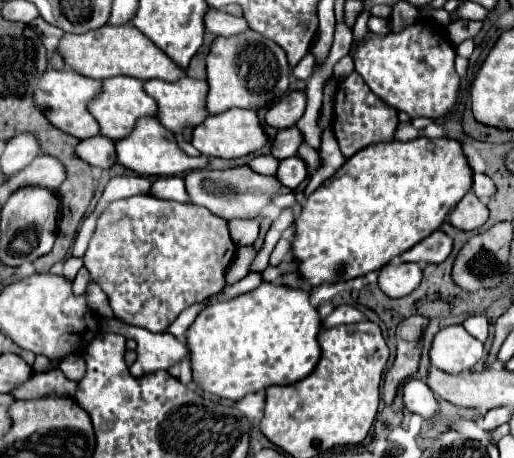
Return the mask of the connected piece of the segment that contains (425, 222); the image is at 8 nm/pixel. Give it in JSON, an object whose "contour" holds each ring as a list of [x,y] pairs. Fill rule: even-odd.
{"contour":[[[416,138],[410,142],[380,142],[360,150],[306,198],[300,216],[294,220],[294,240],[290,258],[296,260],[296,272],[312,286],[338,284],[368,272],[380,270],[394,256],[400,256],[420,240],[440,228],[448,212],[472,188],[472,170],[466,164],[460,142],[450,138]]]}

